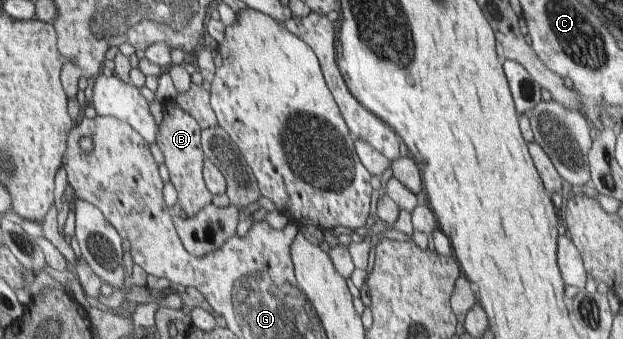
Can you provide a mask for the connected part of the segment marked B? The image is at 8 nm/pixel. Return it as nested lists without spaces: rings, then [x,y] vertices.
[[[176,101],[163,102],[163,121],[156,144],[164,154],[164,164],[170,174],[170,182],[178,192],[176,208],[183,211],[185,217],[194,216],[199,210],[213,202],[203,176],[206,154],[202,146],[202,128],[197,120],[190,116]]]

